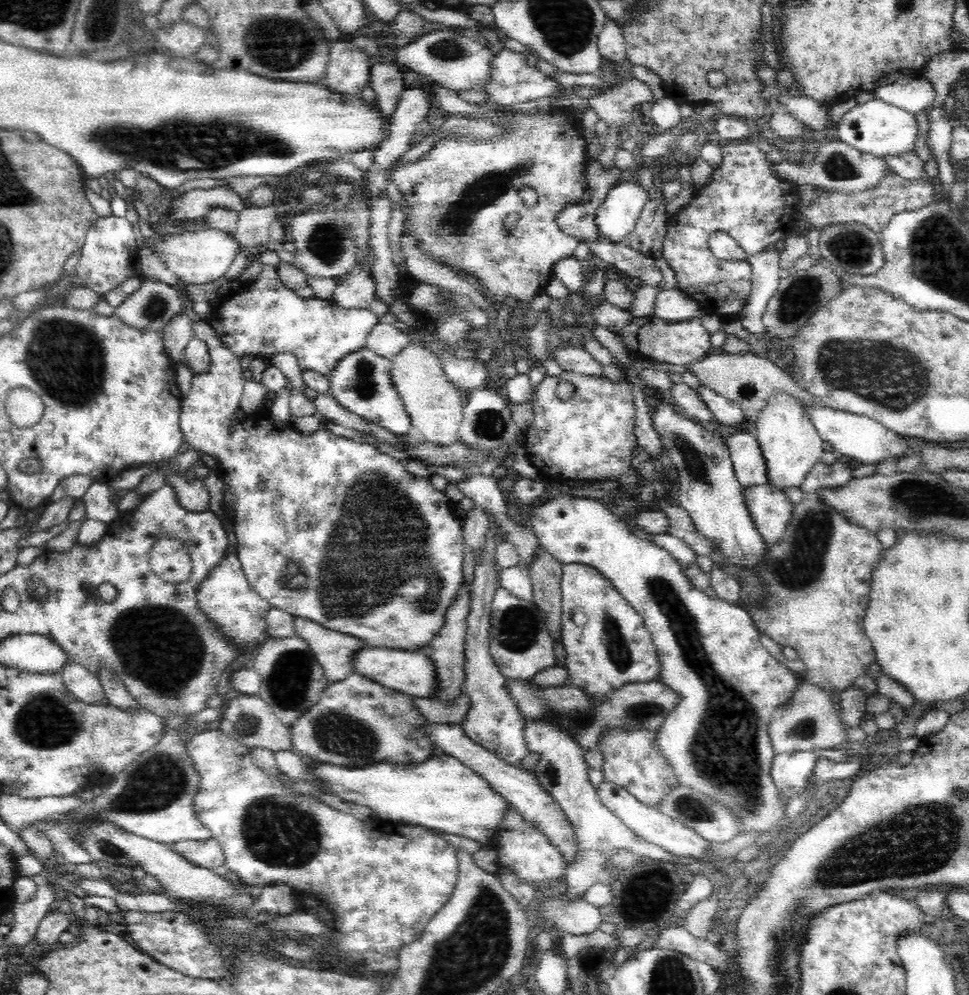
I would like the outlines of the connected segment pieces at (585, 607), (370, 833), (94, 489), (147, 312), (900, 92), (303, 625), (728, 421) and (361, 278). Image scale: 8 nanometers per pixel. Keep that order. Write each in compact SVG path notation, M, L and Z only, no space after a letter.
M580 563L563 564L562 568L561 642L566 651L564 666L569 674L569 683L587 692L593 698L593 704L600 704L602 698L610 696L612 690L618 690L624 684L657 680L661 672L660 659L652 635L634 607L595 568Z
M220 729L195 734L186 742L185 747L190 760L194 764L194 769L201 779L200 791L197 793L194 802L195 812L198 813L198 818L202 823L211 831L211 837L218 841L224 855L223 864L226 865L226 868L234 872L246 885L262 884L265 887L266 885L286 884L293 887L303 910L322 918L322 921L326 924L328 938L332 938L330 941L335 944L338 950L342 951L342 954L346 954L358 966L368 966L368 970L390 972L390 976L394 974L399 965L399 950L405 944L414 942L419 937L430 919L444 908L454 894L458 880L456 848L450 846L434 830L427 830L428 828L423 828L419 825L406 830L399 823L383 821L376 814L373 814L366 821L362 821L356 819L352 814L346 814L346 812L326 806L326 804L312 798L312 796L297 796L295 792L285 788L285 782L281 778L266 774L264 770L260 770L255 765L254 761L252 761L250 747L236 742Z
M94 480L81 498L86 505L87 518L109 524L118 517L120 515L118 507L112 503L113 493L114 490L109 487L108 482L100 483Z
M141 273L137 275L139 288L123 300L115 310L115 316L125 324L141 330L161 334L166 324L185 312L184 302L178 287L168 286Z
M923 74L916 78L904 77L893 83L876 89L873 92L875 97L915 115L933 105L937 96L932 82Z
M294 616L295 636L308 643L314 659L330 683L344 680L354 672L354 654L367 648L366 642L354 636L320 626L313 620Z
M699 386L696 391L713 412L713 418L722 426L736 427L745 422L749 412L743 412L738 408L738 405L729 401L725 396L706 386Z
M374 251L348 273L338 279L333 303L346 309L368 309L375 299L375 280L372 275Z

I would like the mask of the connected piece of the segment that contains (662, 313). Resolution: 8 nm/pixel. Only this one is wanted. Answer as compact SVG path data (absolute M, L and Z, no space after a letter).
M678 288L662 290L656 298L655 316L666 323L690 321L703 314L700 305Z

